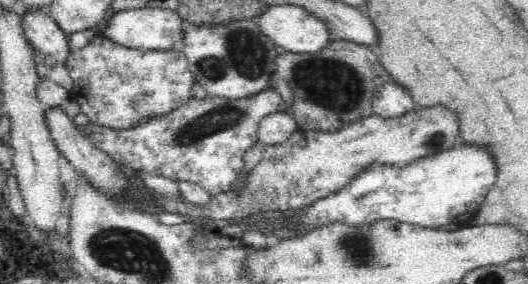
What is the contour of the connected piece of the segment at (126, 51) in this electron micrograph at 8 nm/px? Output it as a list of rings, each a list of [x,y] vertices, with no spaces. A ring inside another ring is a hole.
[[[97,34],[84,48],[71,50],[67,58],[74,85],[76,103],[80,104],[81,113],[86,114],[91,124],[113,130],[132,129],[147,119],[164,117],[192,99],[192,85],[195,83],[186,55],[181,48],[168,50],[140,50],[120,46],[109,38]]]

